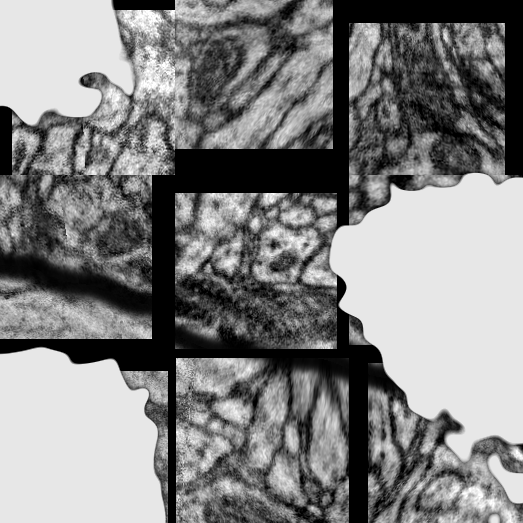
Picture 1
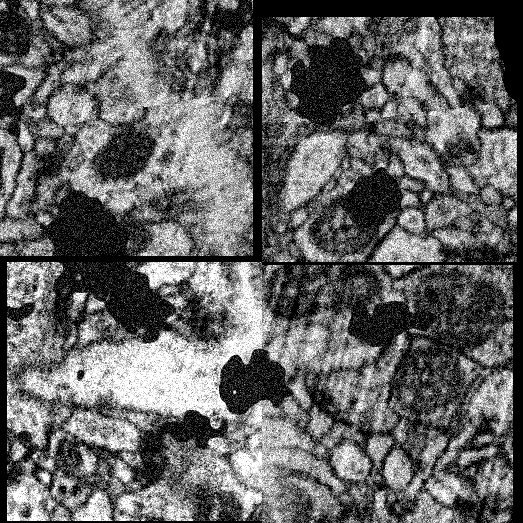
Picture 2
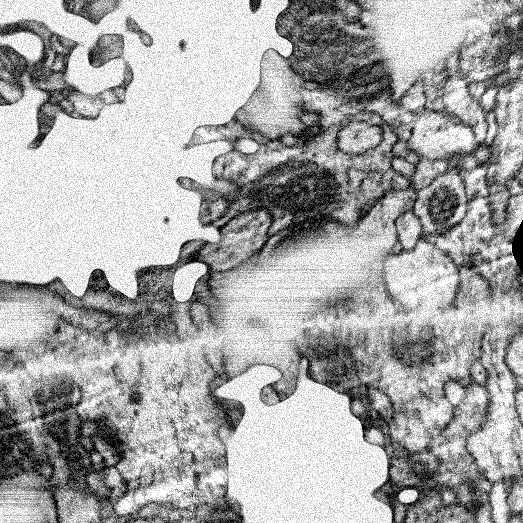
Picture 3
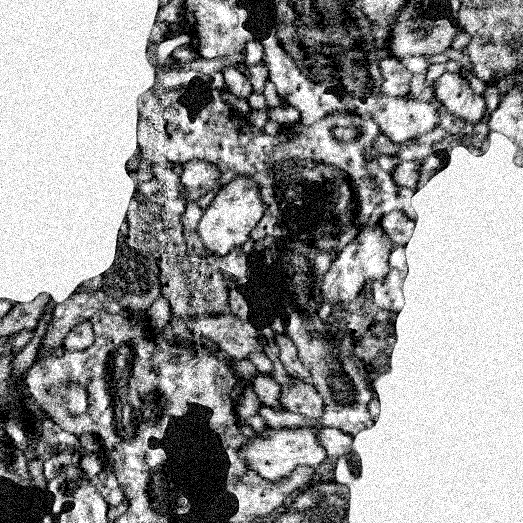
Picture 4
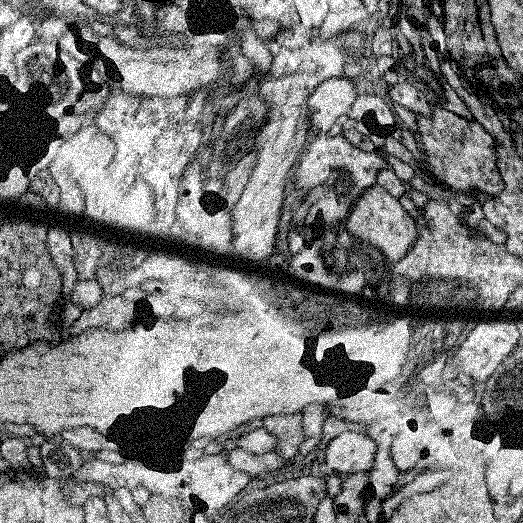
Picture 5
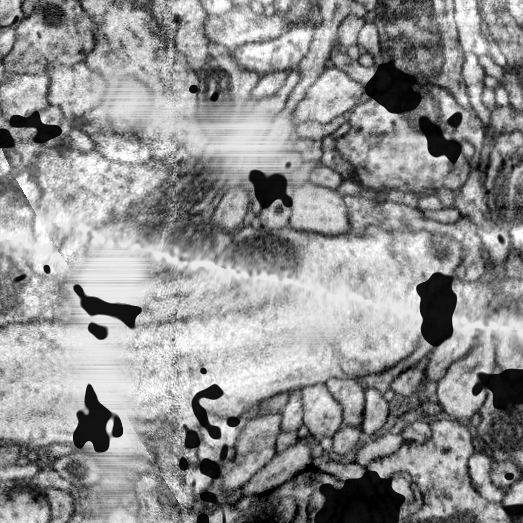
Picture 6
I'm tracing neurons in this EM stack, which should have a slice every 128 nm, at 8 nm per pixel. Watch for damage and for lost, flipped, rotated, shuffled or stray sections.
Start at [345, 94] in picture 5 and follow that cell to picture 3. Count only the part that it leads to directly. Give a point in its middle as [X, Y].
[236, 244]

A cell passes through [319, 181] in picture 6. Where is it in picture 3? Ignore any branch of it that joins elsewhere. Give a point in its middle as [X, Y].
[409, 232]

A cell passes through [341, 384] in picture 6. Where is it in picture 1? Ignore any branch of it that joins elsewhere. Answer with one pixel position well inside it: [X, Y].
[375, 409]

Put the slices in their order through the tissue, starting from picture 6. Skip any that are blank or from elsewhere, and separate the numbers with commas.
6, 1, 5, 2, 4, 3

